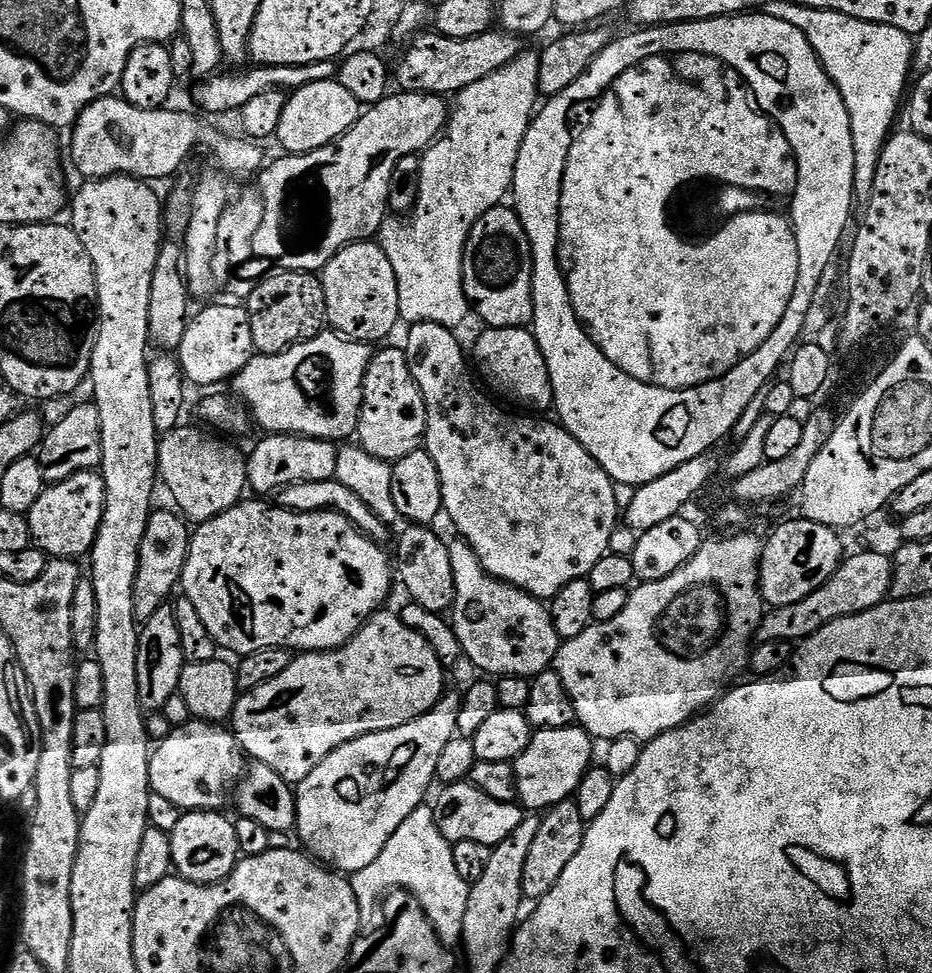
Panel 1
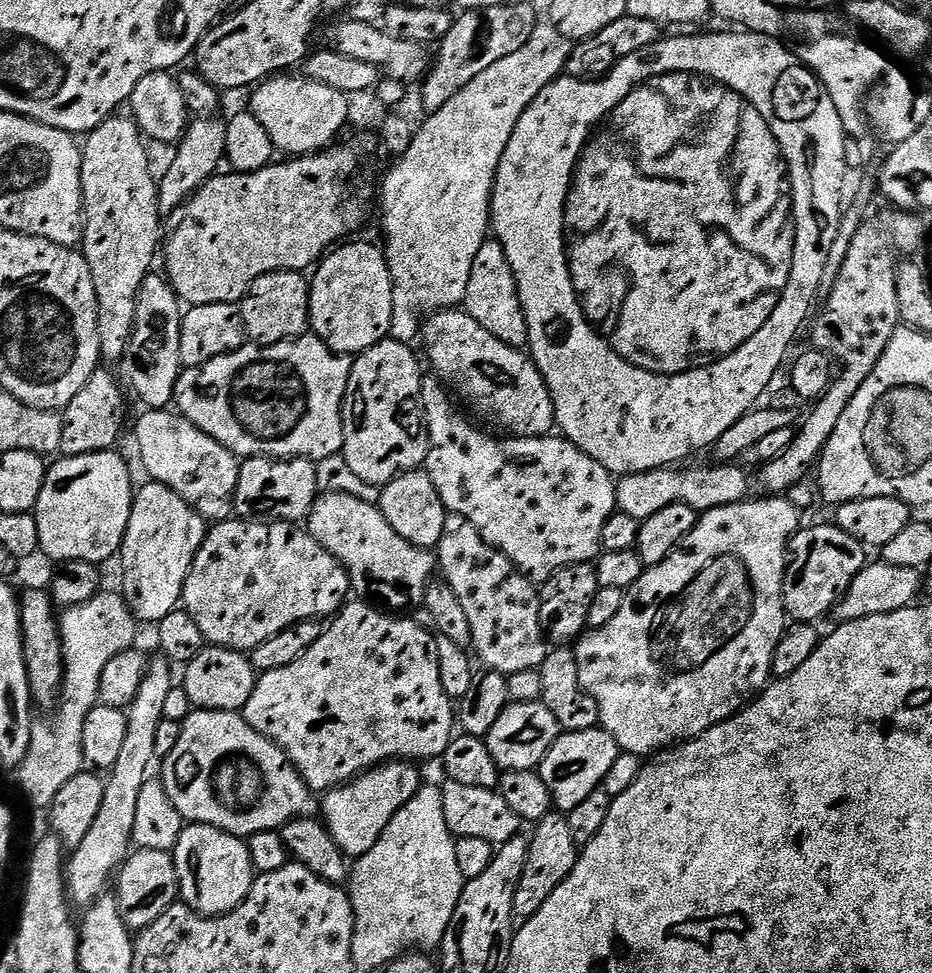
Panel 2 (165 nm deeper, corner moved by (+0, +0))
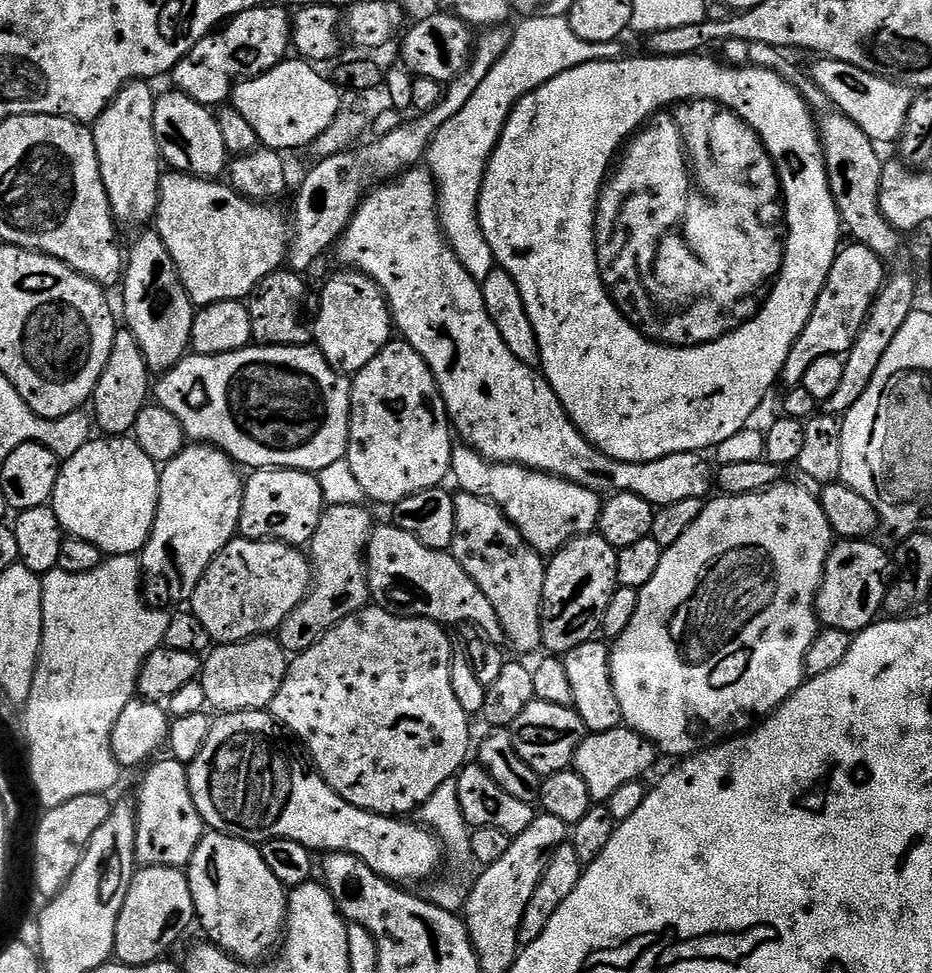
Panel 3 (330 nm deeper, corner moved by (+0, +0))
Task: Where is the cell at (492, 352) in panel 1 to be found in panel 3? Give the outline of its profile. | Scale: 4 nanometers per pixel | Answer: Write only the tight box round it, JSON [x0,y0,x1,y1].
[335,166,713,509]

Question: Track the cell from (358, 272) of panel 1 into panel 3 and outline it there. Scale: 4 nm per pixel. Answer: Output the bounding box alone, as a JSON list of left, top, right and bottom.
[314,270,394,374]

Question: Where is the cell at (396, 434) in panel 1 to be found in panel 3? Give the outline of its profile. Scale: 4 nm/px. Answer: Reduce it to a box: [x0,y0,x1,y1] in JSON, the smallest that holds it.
[346,339,454,506]

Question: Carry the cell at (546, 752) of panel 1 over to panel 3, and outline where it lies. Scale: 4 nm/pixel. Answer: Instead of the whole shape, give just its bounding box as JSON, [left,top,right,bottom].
[574,726,658,802]

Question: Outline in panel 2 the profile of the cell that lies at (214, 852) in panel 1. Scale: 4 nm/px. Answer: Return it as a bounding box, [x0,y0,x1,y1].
[174,823,254,916]

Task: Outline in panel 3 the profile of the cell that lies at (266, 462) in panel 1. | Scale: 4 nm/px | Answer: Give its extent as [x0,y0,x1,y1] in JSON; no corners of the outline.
[239,468,326,545]

